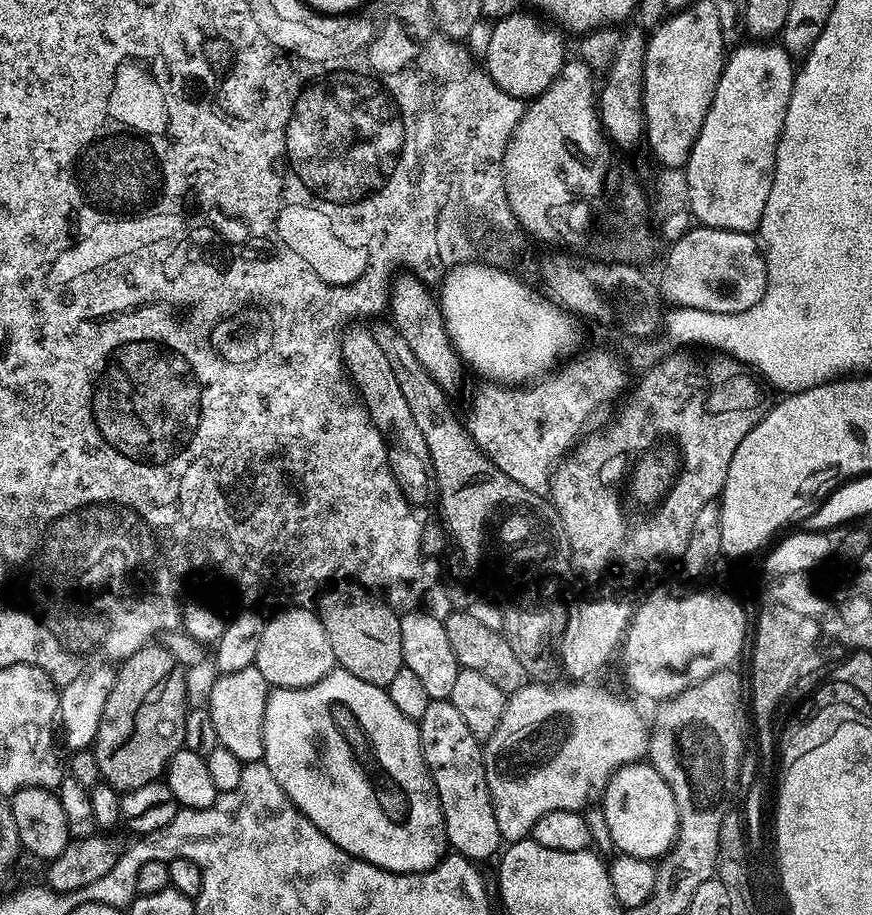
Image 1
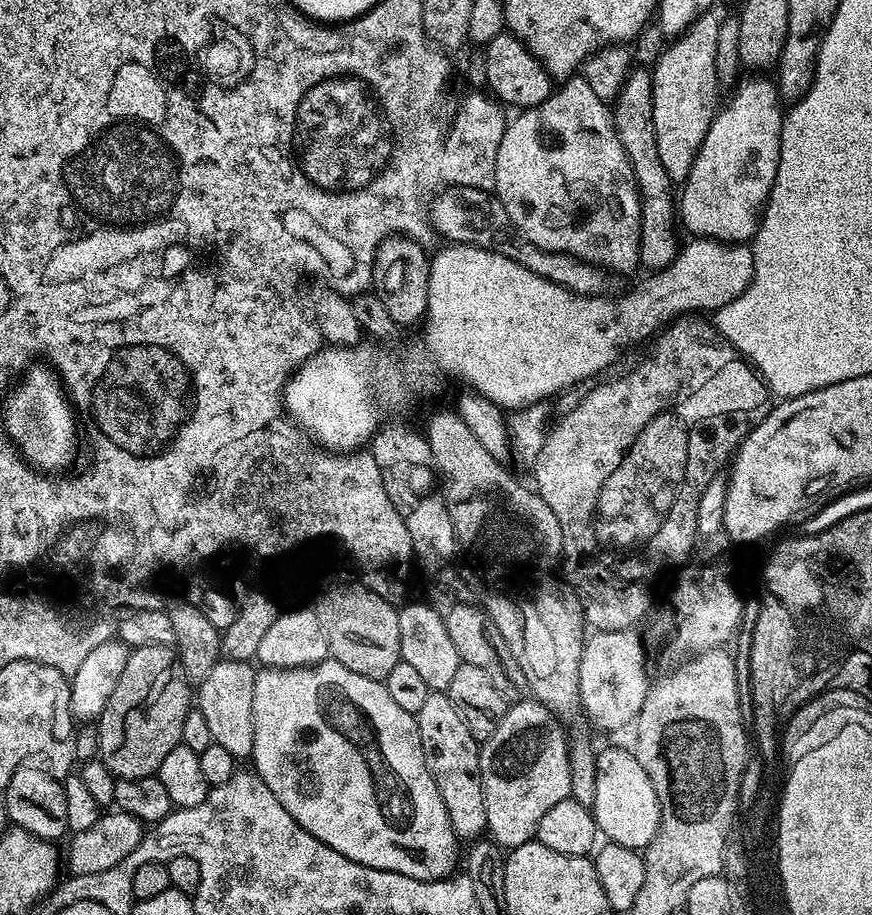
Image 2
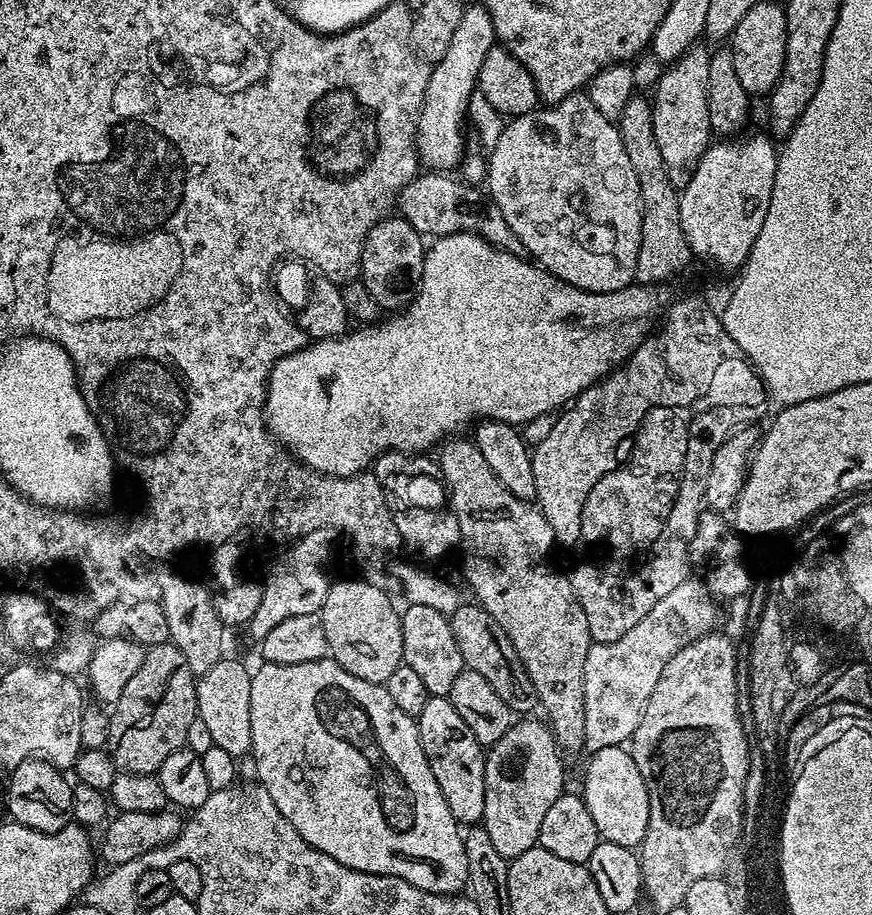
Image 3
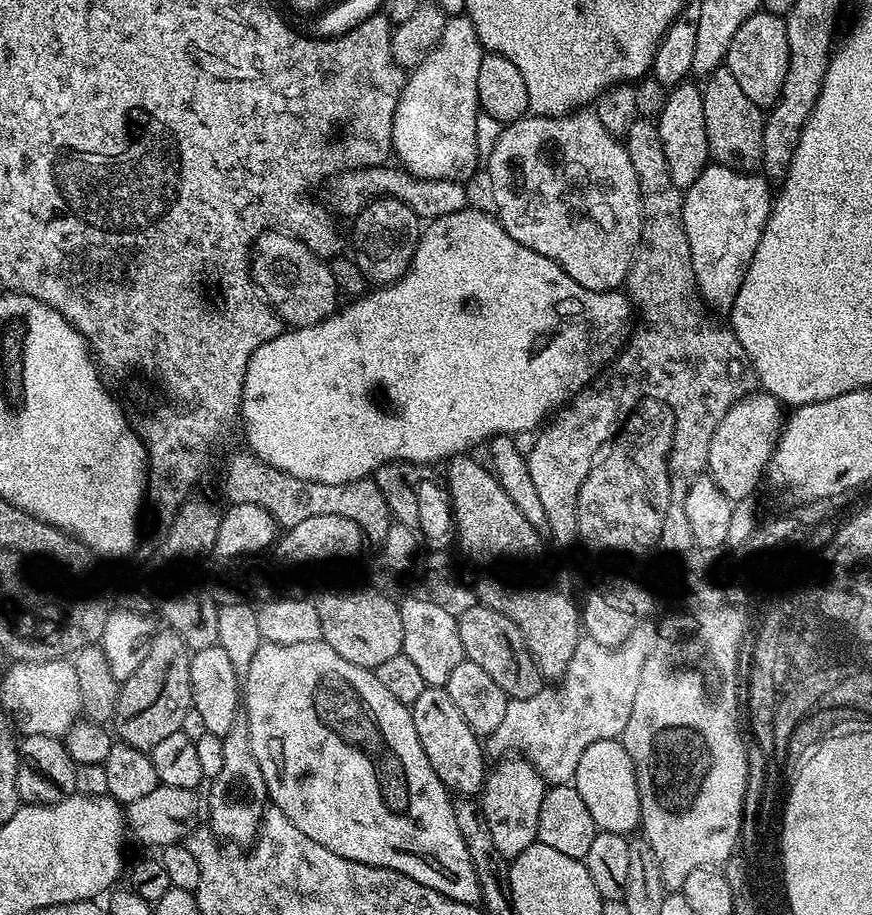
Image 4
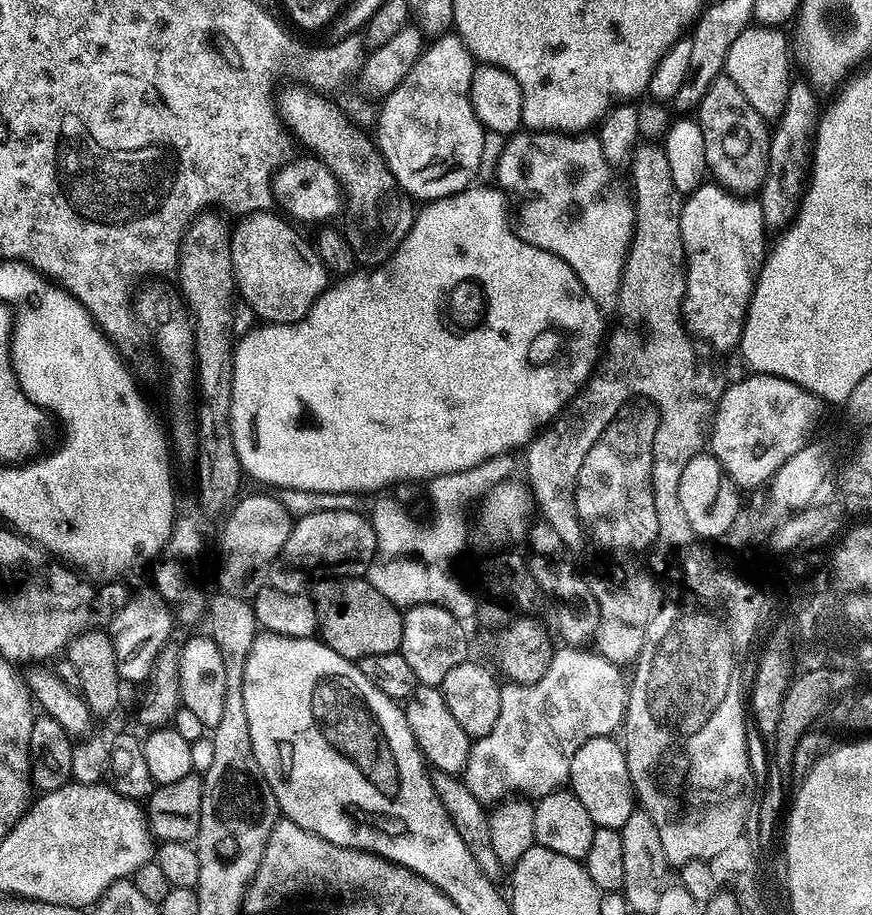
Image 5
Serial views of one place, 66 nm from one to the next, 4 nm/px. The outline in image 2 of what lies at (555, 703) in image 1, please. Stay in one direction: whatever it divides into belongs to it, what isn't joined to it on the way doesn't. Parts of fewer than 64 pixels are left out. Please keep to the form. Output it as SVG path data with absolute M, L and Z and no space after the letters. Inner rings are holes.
M534 698L515 701L508 713L498 722L498 730L480 744L480 781L486 802L486 832L493 844L504 850L522 846L536 838L538 822L554 805L569 799L572 794L570 784L570 740L564 737L565 725L544 704Z

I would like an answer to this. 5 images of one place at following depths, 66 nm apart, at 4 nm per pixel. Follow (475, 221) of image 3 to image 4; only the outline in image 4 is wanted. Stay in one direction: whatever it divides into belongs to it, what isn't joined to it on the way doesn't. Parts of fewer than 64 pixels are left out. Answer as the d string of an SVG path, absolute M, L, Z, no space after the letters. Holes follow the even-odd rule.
M391 164L376 165L374 167L349 169L345 178L335 181L334 196L339 212L348 216L347 218L359 217L360 213L373 200L380 197L394 197L408 204L416 212L417 217L422 220L433 220L444 217L446 214L460 212L467 207L465 185L454 180L417 180L415 176L409 175L401 167L390 166Z

